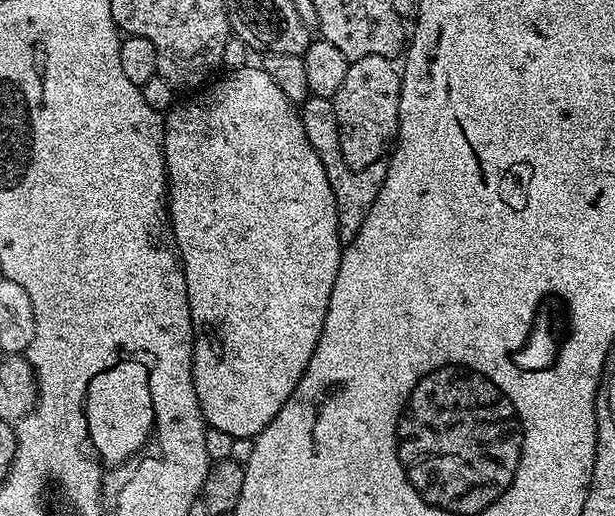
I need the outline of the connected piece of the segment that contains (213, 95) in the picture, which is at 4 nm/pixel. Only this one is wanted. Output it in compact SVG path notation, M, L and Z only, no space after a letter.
M247 64L223 75L219 82L211 81L195 102L175 105L165 115L168 230L174 233L173 245L180 255L182 271L186 277L190 315L194 321L194 387L207 427L228 432L228 436L233 438L255 438L272 421L276 412L284 408L284 400L292 396L296 384L300 384L300 376L304 376L304 368L308 368L308 360L312 360L312 352L320 340L328 304L332 300L332 284L336 284L336 272L340 268L344 243L340 240L336 224L336 196L332 196L332 188L328 184L324 164L320 164L320 156L316 156L312 144L308 144L308 136L304 136L302 115L295 103L290 102L284 92L280 92L272 76L268 76L261 65Z

